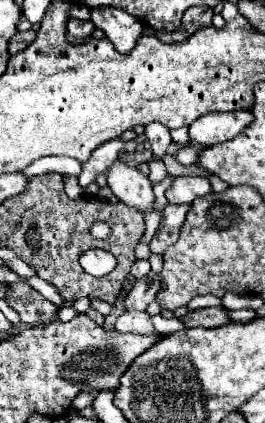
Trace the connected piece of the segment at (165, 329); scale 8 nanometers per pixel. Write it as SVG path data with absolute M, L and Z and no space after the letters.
M154 315L154 325L158 327L158 333L174 333L174 331L180 331L180 329L186 329L184 325L180 325L180 319L164 319L162 315Z

